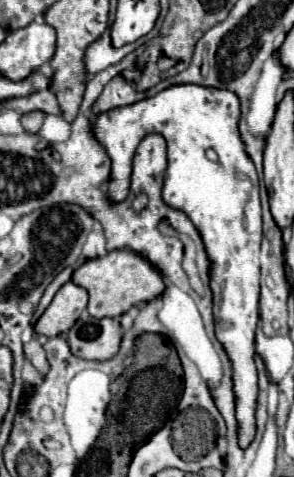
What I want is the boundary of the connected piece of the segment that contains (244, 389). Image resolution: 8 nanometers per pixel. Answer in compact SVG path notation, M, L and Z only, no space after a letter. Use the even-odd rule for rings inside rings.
M179 83L179 85L171 85L163 91L159 91L155 97L147 97L147 99L141 99L137 103L131 103L131 105L125 105L125 107L117 107L117 109L111 109L103 115L99 115L95 121L93 121L93 131L95 131L95 137L105 145L107 149L107 155L111 159L111 181L109 181L109 201L111 203L121 203L127 199L129 195L129 185L131 185L131 171L133 171L133 155L135 155L135 149L137 145L141 143L141 139L149 133L159 133L165 137L167 141L167 151L171 153L171 161L169 161L169 167L167 167L167 177L165 177L165 187L163 187L163 199L167 205L175 207L175 209L181 209L189 215L189 219L195 223L195 227L201 231L201 237L203 237L203 243L205 243L205 249L209 253L209 259L211 259L211 291L213 291L213 315L215 315L215 335L217 339L223 343L231 363L233 363L233 381L235 381L235 397L237 397L237 419L239 419L239 445L241 447L247 447L253 437L255 437L255 401L257 401L257 369L255 369L255 363L253 363L253 355L255 355L255 329L257 329L257 319L259 319L259 247L261 247L261 201L259 201L259 177L257 177L257 169L253 165L253 159L249 157L249 153L245 151L245 143L241 139L241 133L239 133L239 119L241 119L241 101L237 97L237 93L229 91L229 89L219 89L219 87L205 87L205 85L193 85L193 83ZM205 149L213 149L219 159L217 161L209 161L205 157Z

